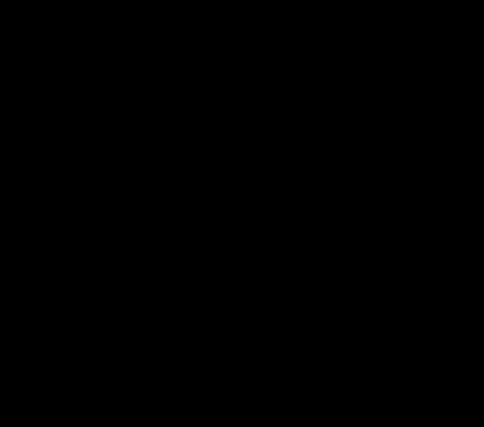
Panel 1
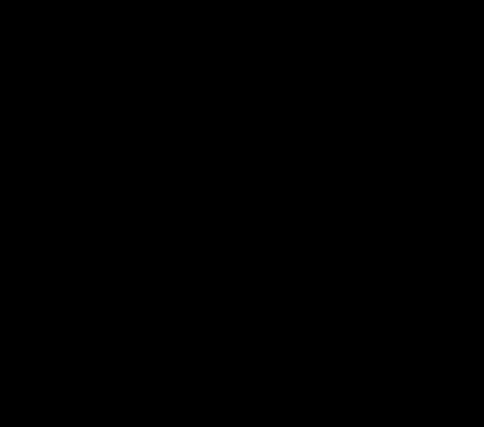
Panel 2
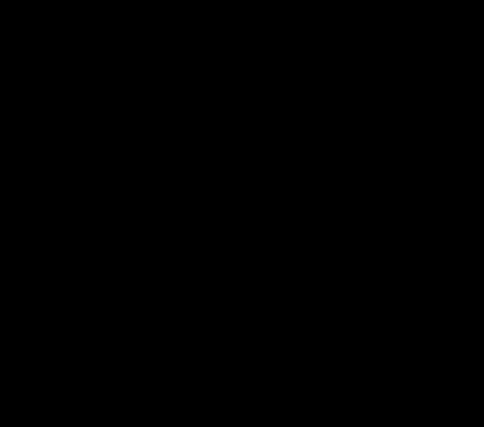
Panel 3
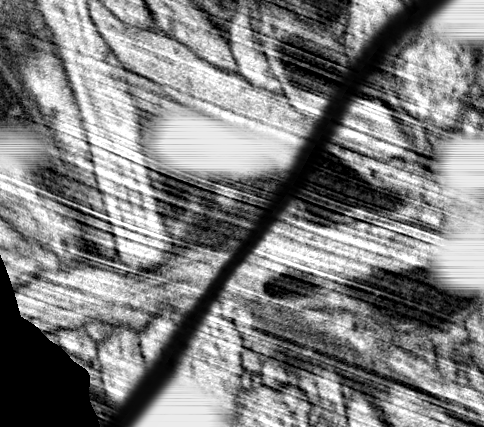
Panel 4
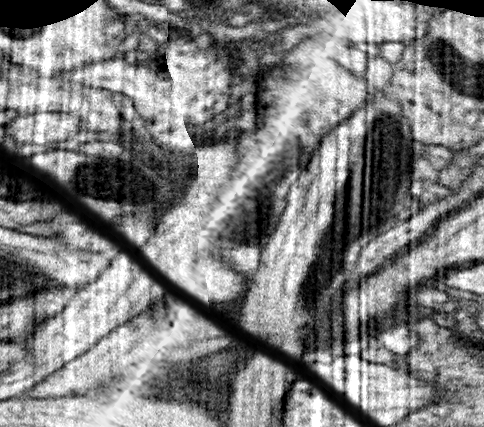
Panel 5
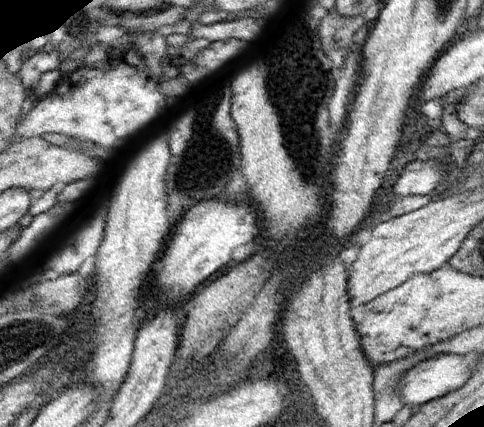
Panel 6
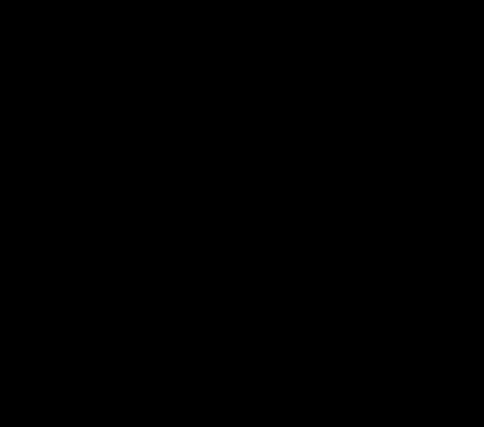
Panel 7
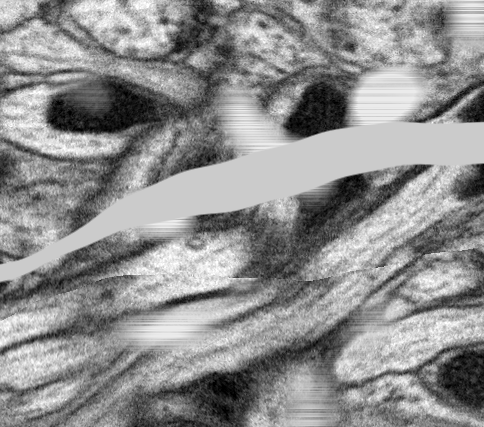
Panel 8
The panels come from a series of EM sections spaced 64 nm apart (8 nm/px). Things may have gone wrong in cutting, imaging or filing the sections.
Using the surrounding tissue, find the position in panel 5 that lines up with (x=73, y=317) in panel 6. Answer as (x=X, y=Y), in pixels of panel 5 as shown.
(x=64, y=286)

